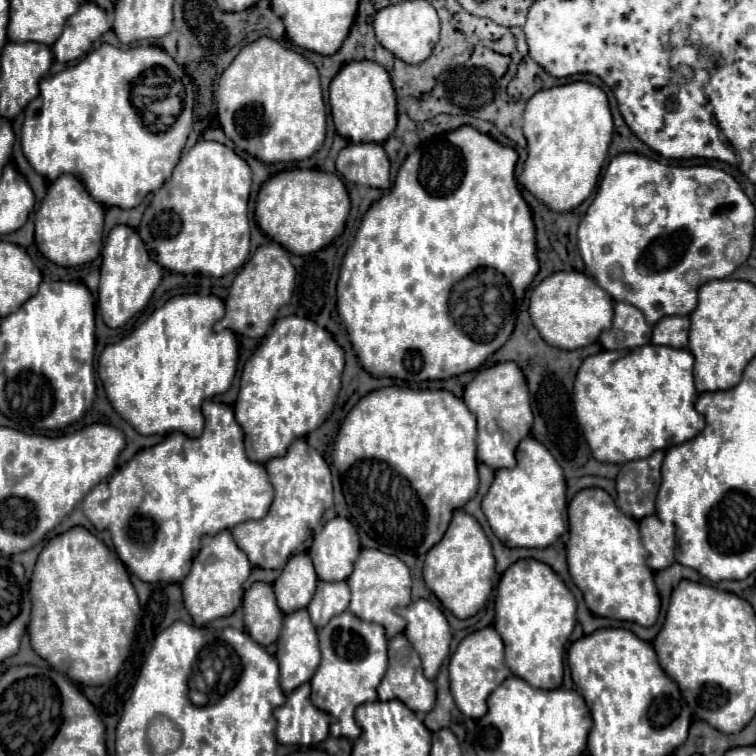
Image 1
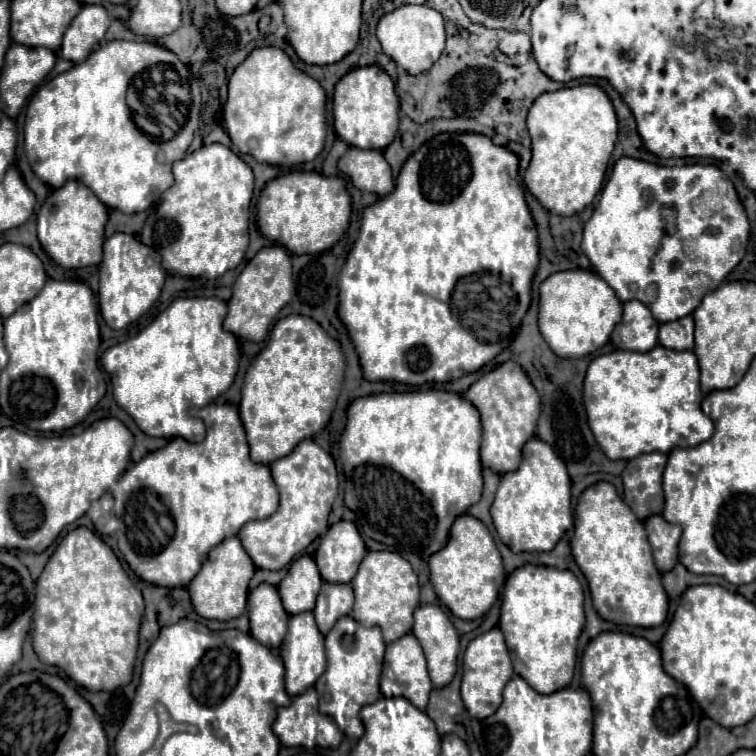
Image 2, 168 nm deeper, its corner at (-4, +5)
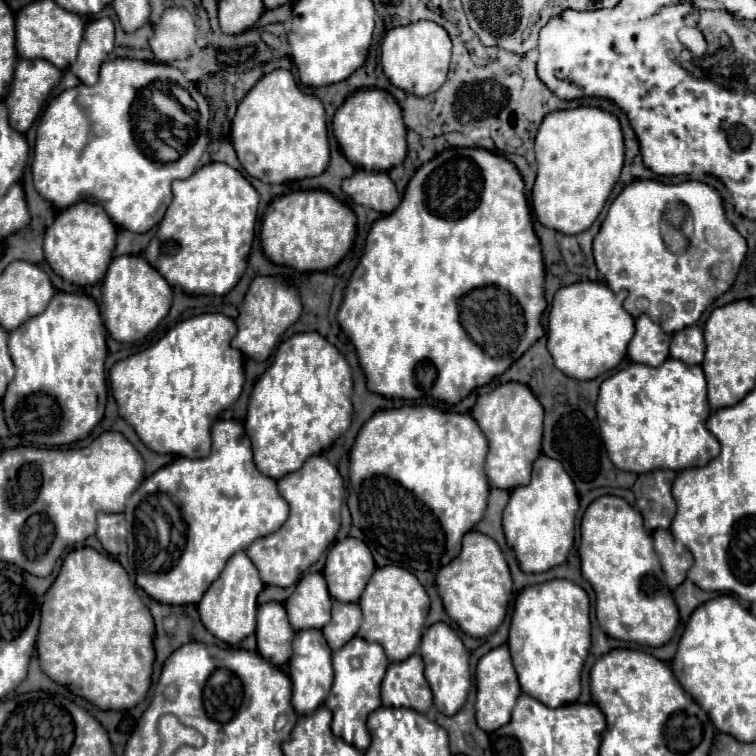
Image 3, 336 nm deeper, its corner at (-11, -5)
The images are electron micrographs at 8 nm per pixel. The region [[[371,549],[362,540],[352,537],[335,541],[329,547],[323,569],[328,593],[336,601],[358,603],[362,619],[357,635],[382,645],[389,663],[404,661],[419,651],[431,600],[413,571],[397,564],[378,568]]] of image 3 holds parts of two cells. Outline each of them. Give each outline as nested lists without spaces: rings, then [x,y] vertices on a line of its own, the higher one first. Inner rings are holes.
[[[358,538],[335,541],[327,551],[324,579],[328,593],[339,602],[358,602],[377,565],[369,547]]]
[[[397,564],[376,567],[357,603],[362,615],[357,635],[382,645],[389,663],[404,661],[419,651],[431,600],[413,571]]]

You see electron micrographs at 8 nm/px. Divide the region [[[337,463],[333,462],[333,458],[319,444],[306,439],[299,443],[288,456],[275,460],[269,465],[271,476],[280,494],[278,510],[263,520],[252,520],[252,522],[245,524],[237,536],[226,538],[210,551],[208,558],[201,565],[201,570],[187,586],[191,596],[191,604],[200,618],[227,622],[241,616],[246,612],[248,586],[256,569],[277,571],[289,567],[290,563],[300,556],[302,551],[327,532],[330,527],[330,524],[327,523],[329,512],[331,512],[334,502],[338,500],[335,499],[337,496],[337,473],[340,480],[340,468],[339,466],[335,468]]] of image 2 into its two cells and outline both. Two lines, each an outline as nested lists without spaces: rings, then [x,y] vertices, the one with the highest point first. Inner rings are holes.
[[[303,440],[297,447],[269,465],[271,476],[280,494],[278,510],[263,520],[252,520],[237,533],[242,548],[249,554],[256,569],[277,571],[289,567],[312,542],[327,532],[329,512],[337,496],[337,473],[340,480],[338,462],[315,444],[313,440]]]
[[[237,536],[226,538],[210,551],[201,570],[187,586],[190,601],[200,618],[227,622],[246,612],[248,586],[256,571],[249,554],[242,548]]]

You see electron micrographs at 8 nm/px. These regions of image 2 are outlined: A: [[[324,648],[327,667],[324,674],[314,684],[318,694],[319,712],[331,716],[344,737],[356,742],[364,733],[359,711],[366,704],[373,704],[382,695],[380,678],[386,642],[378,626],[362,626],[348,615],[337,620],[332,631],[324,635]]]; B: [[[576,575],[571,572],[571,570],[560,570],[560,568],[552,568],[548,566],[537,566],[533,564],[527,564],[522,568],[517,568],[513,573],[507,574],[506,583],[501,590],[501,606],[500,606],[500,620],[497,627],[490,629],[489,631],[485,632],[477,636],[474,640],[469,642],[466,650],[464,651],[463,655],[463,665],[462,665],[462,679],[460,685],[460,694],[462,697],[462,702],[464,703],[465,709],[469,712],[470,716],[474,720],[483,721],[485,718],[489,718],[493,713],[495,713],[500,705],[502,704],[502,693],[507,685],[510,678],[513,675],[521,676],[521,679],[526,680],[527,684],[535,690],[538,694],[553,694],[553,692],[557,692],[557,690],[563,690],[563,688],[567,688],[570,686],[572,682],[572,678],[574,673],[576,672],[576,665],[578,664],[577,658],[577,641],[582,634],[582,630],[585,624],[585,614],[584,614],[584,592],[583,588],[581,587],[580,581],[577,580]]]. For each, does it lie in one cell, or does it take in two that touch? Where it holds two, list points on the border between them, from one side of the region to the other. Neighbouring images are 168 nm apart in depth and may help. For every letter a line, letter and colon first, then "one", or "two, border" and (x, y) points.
A: one
B: two, border (497, 627), (503, 636), (514, 674)

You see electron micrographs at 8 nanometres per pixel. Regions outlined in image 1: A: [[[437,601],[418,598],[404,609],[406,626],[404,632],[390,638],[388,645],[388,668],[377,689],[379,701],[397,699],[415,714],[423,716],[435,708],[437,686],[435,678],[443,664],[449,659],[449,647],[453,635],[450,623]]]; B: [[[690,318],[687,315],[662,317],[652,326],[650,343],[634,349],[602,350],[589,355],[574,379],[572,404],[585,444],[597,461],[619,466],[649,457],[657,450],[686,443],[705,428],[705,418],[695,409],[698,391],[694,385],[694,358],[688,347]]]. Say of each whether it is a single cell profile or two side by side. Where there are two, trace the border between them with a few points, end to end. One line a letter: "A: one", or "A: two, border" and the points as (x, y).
A: two, border (404, 632), (403, 634), (416, 650), (422, 672), (433, 680)
B: two, border (651, 342), (676, 348), (685, 348)

